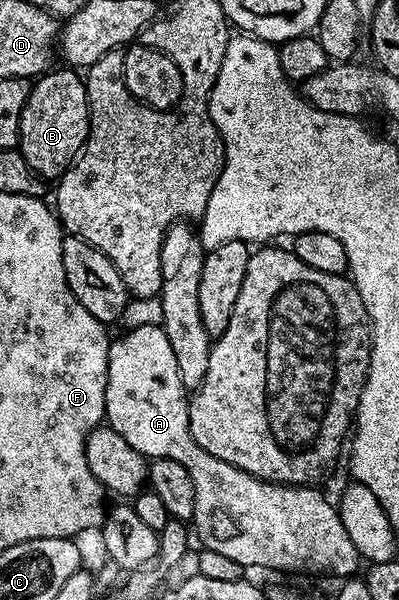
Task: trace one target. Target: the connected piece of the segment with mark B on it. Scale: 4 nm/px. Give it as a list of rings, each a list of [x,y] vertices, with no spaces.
[[[52,69],[31,84],[29,101],[21,109],[18,151],[44,181],[58,180],[79,158],[91,129],[91,109],[87,106],[87,84],[75,69]]]

